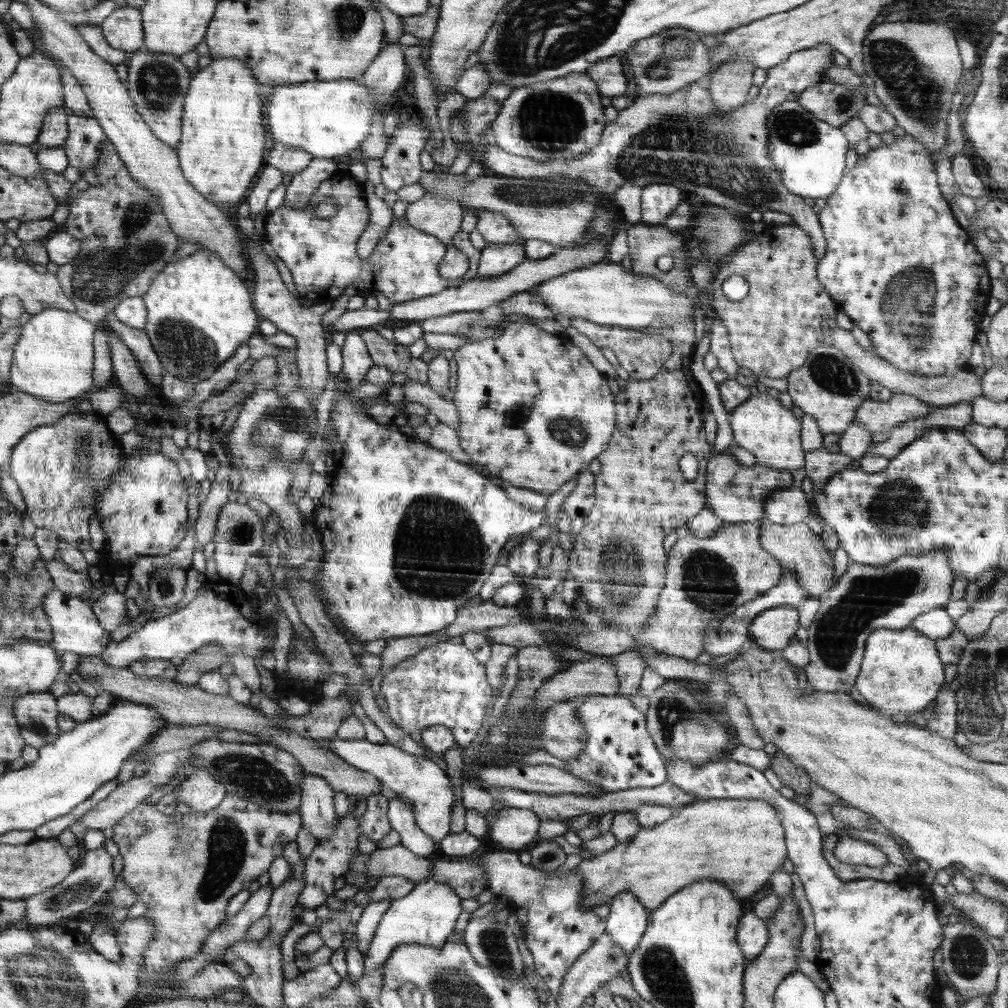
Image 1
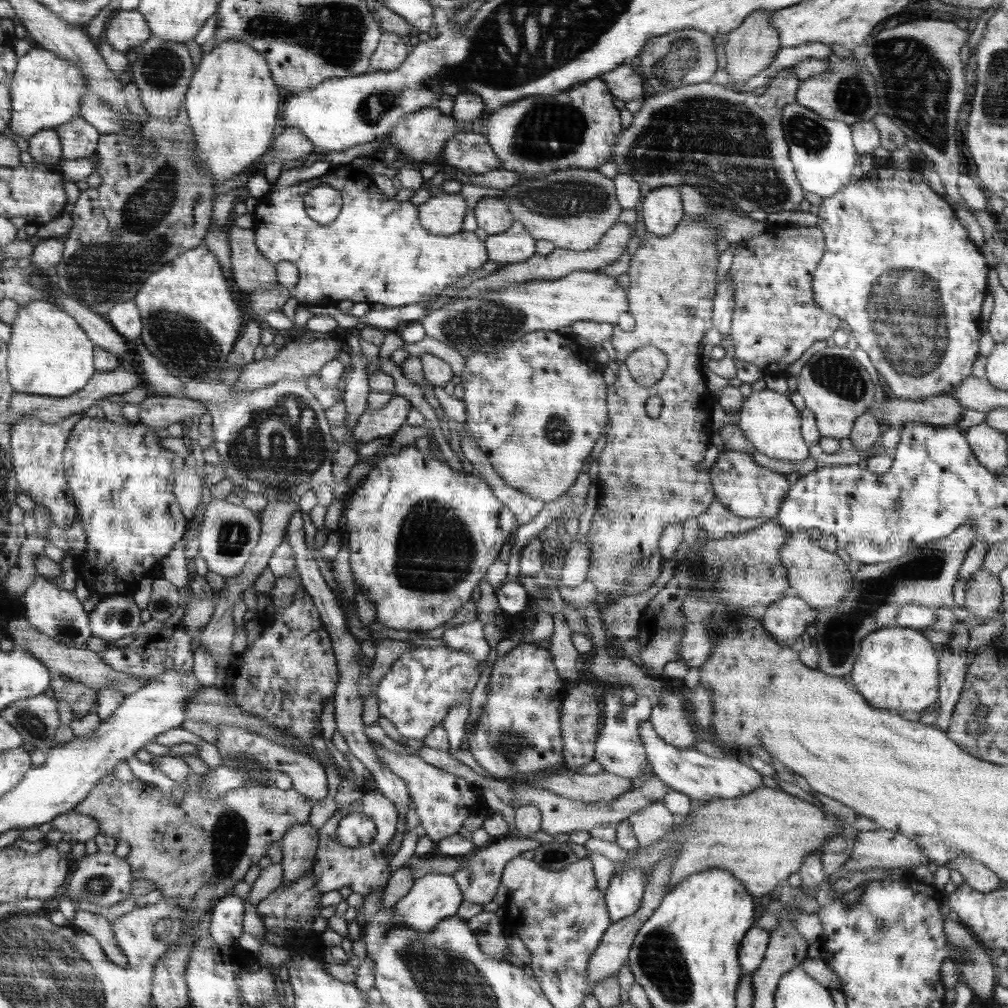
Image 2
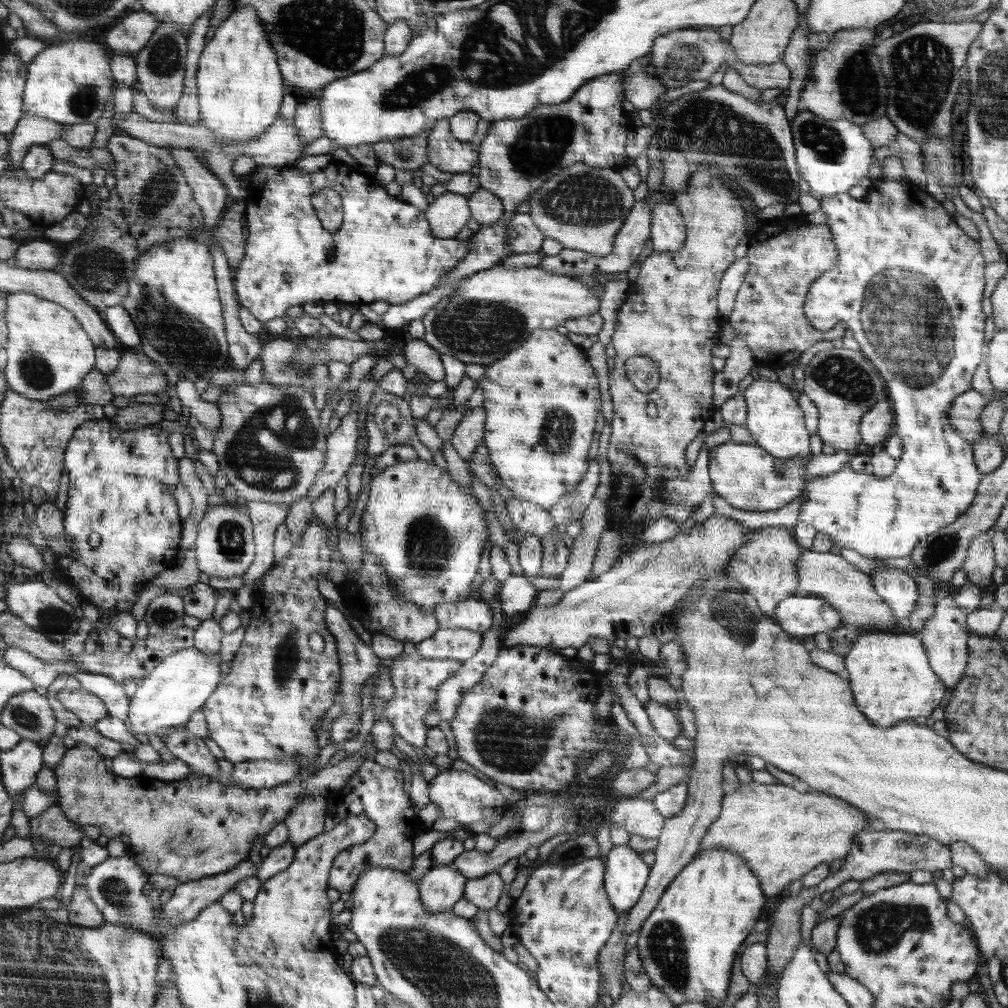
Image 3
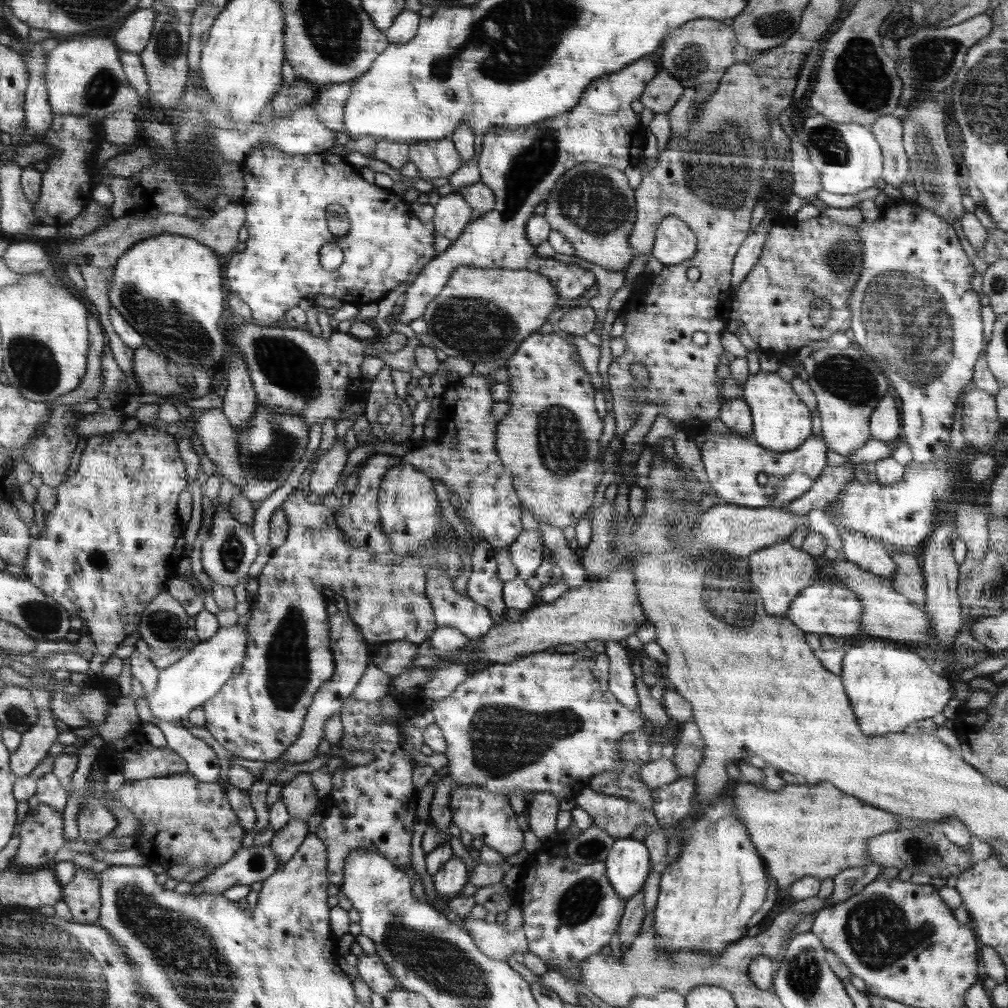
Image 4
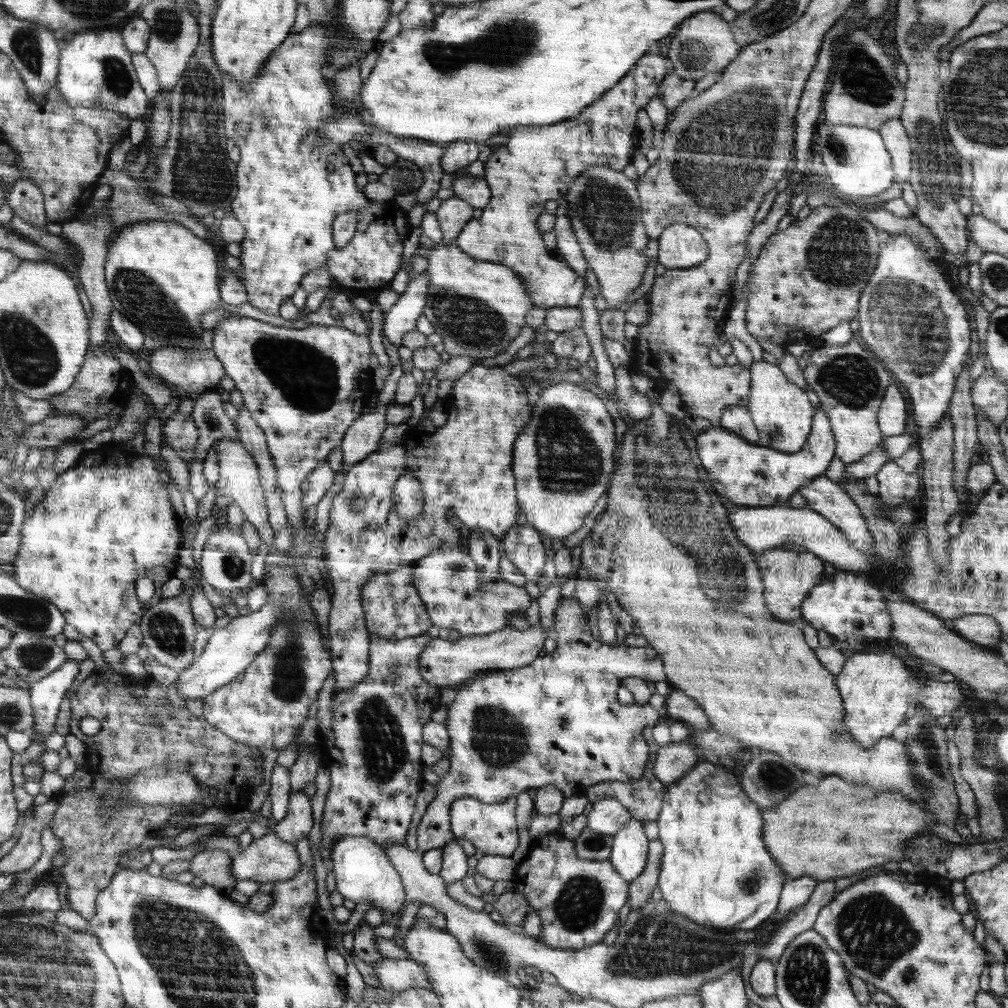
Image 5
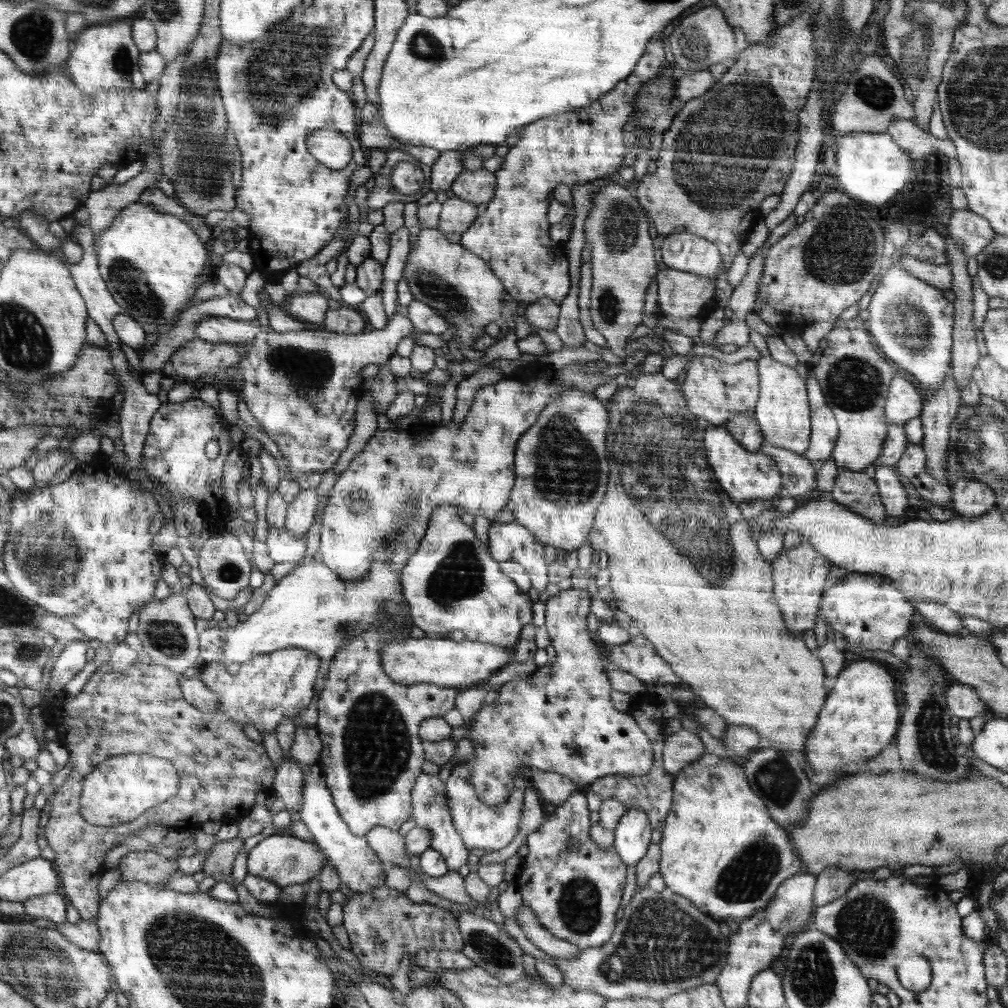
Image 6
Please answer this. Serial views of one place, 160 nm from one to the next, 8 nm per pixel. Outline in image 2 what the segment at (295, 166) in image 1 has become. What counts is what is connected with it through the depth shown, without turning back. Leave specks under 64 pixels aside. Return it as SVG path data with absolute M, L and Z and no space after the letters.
M285 127L274 141L274 151L264 154L264 158L260 158L260 163L266 165L277 161L285 163L287 160L302 159L310 155L314 147L313 142L298 128Z

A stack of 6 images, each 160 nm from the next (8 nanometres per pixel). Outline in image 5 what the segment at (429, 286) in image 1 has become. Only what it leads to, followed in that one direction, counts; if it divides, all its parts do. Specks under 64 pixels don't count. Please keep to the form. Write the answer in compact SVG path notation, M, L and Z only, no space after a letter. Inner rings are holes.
M320 23L292 33L279 46L280 50L276 49L272 58L268 58L264 64L266 72L260 70L250 86L240 84L240 88L224 92L225 136L234 140L240 149L236 172L238 190L231 207L245 230L245 237L240 242L242 271L232 272L245 286L248 301L266 314L278 315L280 304L291 300L301 286L302 278L316 268L327 269L332 275L332 282L337 282L342 292L352 291L367 298L372 291L390 289L387 286L402 268L404 242L412 229L407 213L397 208L394 199L388 203L372 203L368 196L364 198L356 186L356 174L352 172L346 154L340 152L343 143L327 141L316 134L320 123L324 123L336 110L326 78L320 74L326 66L331 36L333 30ZM240 122L250 124L250 132L246 136L236 133L236 124ZM350 211L357 216L356 232L344 248L339 248L334 241L335 218Z

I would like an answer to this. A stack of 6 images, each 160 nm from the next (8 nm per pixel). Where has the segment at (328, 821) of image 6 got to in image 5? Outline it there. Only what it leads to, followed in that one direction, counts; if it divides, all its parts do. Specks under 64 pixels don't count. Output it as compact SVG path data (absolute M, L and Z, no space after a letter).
M340 837L333 842L331 861L336 878L336 890L344 899L373 902L376 908L386 912L384 922L390 921L402 908L404 887L400 876L384 852L384 848L366 837Z

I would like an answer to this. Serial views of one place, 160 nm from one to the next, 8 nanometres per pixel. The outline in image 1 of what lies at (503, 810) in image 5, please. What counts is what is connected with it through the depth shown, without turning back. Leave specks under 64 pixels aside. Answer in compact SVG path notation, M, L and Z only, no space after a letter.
M330 739L329 749L342 760L356 768L370 772L381 780L381 784L394 790L399 796L408 798L415 806L416 825L422 829L435 843L450 836L452 806L454 806L454 790L450 785L448 774L429 758L419 757L400 750L390 743L372 743L367 739L342 740Z

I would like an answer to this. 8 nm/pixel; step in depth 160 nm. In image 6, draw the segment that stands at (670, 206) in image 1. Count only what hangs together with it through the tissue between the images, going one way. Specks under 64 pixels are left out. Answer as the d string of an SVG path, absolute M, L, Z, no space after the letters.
M689 232L666 235L661 251L668 268L706 278L715 278L724 261L716 243Z

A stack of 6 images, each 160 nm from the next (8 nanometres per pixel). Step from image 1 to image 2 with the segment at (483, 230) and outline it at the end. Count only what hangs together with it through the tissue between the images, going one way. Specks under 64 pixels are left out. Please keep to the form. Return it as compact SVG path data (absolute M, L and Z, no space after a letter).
M482 198L473 210L477 225L489 235L503 233L515 222L512 210L499 198Z

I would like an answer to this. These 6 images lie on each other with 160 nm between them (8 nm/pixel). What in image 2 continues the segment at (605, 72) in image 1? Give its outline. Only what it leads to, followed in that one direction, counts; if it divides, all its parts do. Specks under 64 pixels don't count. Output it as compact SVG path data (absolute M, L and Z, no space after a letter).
M625 63L610 73L600 74L600 80L607 84L616 99L624 103L644 100L647 96L644 94L643 79L635 64Z

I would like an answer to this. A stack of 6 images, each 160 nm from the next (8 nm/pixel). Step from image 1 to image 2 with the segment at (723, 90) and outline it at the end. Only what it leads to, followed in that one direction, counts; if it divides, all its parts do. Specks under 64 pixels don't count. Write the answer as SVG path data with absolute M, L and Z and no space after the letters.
M757 10L750 14L743 24L727 33L728 41L725 41L726 68L733 82L748 82L758 72L766 70L774 62L774 56L780 50L779 30L771 25L772 11Z

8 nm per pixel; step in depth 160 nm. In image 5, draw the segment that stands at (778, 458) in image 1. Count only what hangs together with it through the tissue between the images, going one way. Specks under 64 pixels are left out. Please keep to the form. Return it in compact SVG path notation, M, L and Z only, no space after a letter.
M764 359L754 361L751 370L751 394L747 409L759 429L759 443L784 453L798 452L807 442L814 424L815 410L807 392L786 380L783 370Z

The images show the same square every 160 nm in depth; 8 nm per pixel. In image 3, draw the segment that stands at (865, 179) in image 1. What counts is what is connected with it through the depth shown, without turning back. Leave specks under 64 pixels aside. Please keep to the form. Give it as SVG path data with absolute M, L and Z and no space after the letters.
M878 175L873 179L870 190L863 199L856 200L848 193L820 198L821 210L827 216L825 223L831 228L835 238L837 251L839 252L839 262L811 285L806 304L803 306L808 322L818 330L830 330L840 322L847 323L848 328L854 332L856 343L860 345L859 350L862 350L863 354L875 363L876 368L880 370L880 374L883 374L884 380L887 382L889 400L893 402L893 412L896 418L893 432L901 438L903 446L903 453L897 460L893 473L881 479L873 474L865 475L854 471L850 466L845 466L834 474L812 477L809 484L805 485L802 494L803 505L798 517L798 522L812 524L816 531L828 535L838 547L854 550L868 559L891 559L909 556L921 541L934 533L938 533L945 526L951 525L970 508L977 486L983 477L983 473L975 465L971 442L956 430L949 419L949 412L951 412L951 406L955 402L955 398L960 393L967 393L971 389L971 380L976 367L984 360L986 349L984 325L987 317L982 311L982 300L984 300L982 293L984 290L984 267L987 262L980 252L979 242L972 240L965 232L962 232L962 229L954 224L950 214L936 200L932 200L932 196L926 190L924 190L924 194L918 192L918 190L920 189L914 190L912 184L905 178L890 180Z

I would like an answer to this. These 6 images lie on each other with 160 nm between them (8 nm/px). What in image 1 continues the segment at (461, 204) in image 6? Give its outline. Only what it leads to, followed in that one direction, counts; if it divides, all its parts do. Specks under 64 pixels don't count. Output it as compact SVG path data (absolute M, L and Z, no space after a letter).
M432 196L408 204L405 213L404 217L413 227L426 234L435 235L445 244L450 244L452 236L461 231L462 216L465 216L462 206L456 200Z

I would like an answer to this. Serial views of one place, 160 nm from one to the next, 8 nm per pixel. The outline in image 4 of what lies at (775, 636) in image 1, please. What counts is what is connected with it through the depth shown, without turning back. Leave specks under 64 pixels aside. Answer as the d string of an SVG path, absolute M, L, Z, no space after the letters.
M822 580L812 583L788 607L788 618L800 626L800 630L844 637L858 635L861 631L862 602L860 598L850 592L851 590L842 583Z

